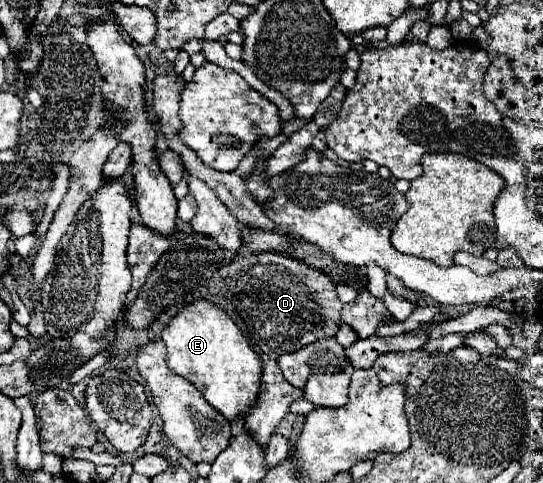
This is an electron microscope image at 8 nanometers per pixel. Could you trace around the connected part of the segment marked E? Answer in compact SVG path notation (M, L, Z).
M206 298L188 302L162 330L168 348L166 364L182 378L190 380L204 398L228 420L248 414L262 390L262 360L250 348L234 320Z

